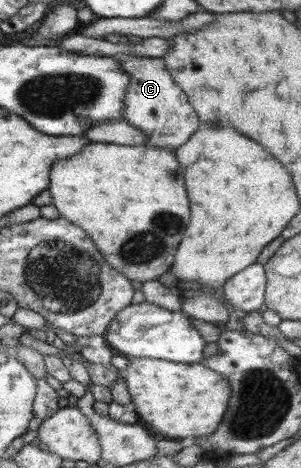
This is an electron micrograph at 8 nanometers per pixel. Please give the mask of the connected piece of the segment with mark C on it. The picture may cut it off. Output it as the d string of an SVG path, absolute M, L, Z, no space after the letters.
M137 54L115 55L123 71L130 75L124 99L122 119L148 135L149 145L174 151L201 127L198 113L189 103L187 94L175 83L162 58Z

